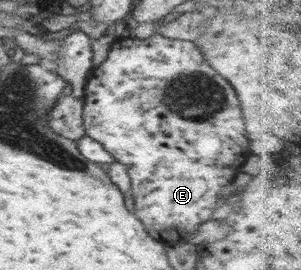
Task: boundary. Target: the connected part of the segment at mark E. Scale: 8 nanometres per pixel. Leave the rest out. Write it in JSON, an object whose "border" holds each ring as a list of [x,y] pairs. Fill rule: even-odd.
{"border":[[[156,33],[148,38],[123,38],[117,39],[111,45],[110,51],[104,63],[100,63],[96,69],[94,68],[86,80],[83,101],[83,127],[84,131],[92,139],[99,141],[104,149],[120,163],[126,165],[129,178],[131,179],[131,192],[134,196],[135,211],[138,211],[138,219],[144,223],[144,227],[148,229],[148,233],[159,242],[166,245],[174,245],[180,241],[188,241],[191,238],[195,227],[210,219],[210,211],[216,207],[218,203],[218,193],[222,191],[222,187],[226,185],[226,181],[230,183],[234,179],[234,175],[238,175],[238,171],[242,171],[242,163],[250,163],[253,165],[259,155],[261,149],[258,142],[249,136],[244,129],[244,117],[242,116],[242,106],[238,103],[238,98],[234,89],[230,87],[230,83],[218,74],[207,62],[206,56],[203,54],[202,45],[182,39],[168,38],[160,33]]]}

